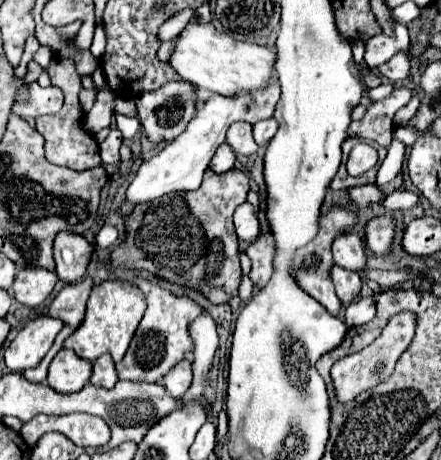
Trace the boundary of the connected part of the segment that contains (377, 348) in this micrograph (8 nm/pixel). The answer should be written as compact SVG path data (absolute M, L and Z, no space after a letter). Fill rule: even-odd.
M403 311L399 315L395 315L389 325L383 329L381 337L377 337L369 347L349 355L349 357L343 357L339 359L333 369L331 369L331 375L333 375L333 383L335 383L335 393L337 393L337 399L341 403L349 403L351 399L355 399L361 391L365 389L371 389L371 385L377 385L379 381L383 381L385 377L389 377L395 369L395 363L399 359L399 355L407 349L407 345L411 343L413 339L413 333L415 333L415 315L409 313L409 311ZM377 365L383 365L381 371L377 371Z

